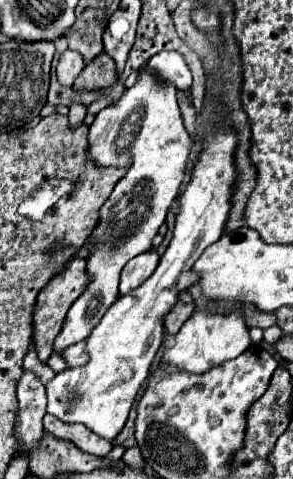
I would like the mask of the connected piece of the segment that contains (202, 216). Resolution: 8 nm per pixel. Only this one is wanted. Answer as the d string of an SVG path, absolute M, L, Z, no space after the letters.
M217 122L209 128L203 152L193 170L193 178L179 200L181 210L177 214L171 244L161 256L153 276L149 276L131 294L119 296L119 300L105 312L101 322L91 330L85 340L85 352L89 354L87 364L59 372L45 386L47 412L57 416L61 422L85 424L91 432L109 442L113 442L125 426L137 390L147 378L149 366L161 346L161 320L165 318L165 312L173 306L173 300L177 300L177 292L187 290L197 280L191 272L193 262L223 234L227 212L231 208L231 186L235 180L235 142L237 138L231 128L221 128Z

